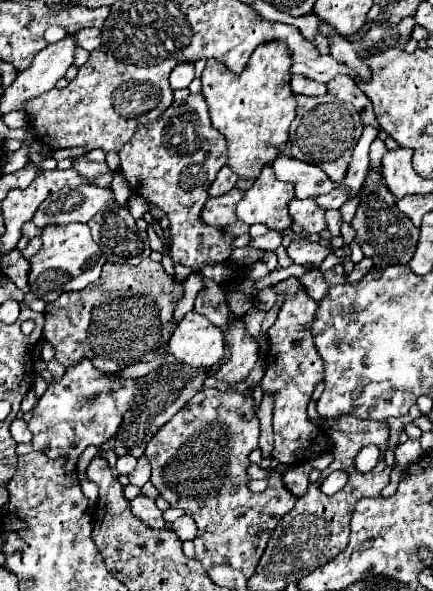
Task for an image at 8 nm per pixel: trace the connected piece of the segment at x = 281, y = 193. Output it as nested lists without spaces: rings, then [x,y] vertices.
[[[265,166],[253,188],[237,204],[237,218],[245,224],[265,224],[273,230],[285,230],[293,224],[287,204],[295,198],[293,184],[279,182],[271,166]]]

